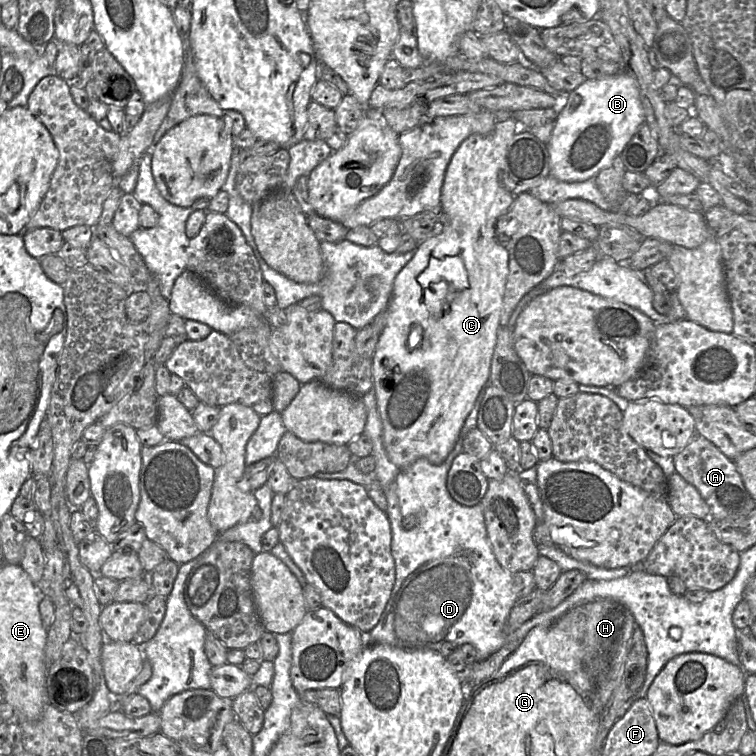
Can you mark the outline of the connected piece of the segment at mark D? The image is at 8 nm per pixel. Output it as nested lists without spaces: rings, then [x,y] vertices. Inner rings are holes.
[[[374,388],[362,396],[366,407],[367,419],[364,432],[372,441],[372,455],[375,458],[375,469],[372,473],[362,473],[355,466],[355,460],[360,457],[351,455],[351,461],[346,469],[333,473],[318,473],[321,479],[347,479],[363,486],[379,483],[387,499],[386,514],[391,525],[391,549],[395,561],[395,583],[390,599],[379,622],[367,634],[369,645],[386,644],[404,650],[433,649],[439,651],[445,642],[451,642],[457,647],[465,643],[472,644],[477,650],[477,661],[483,661],[498,652],[506,643],[516,644],[516,649],[522,643],[530,630],[537,626],[547,626],[553,621],[550,614],[556,609],[540,611],[522,624],[508,638],[504,635],[504,627],[515,602],[513,574],[504,569],[497,561],[485,524],[481,504],[465,506],[455,501],[447,489],[447,476],[453,460],[459,453],[453,453],[461,445],[462,427],[453,450],[445,461],[439,465],[432,464],[426,458],[419,458],[413,464],[400,470],[393,464],[383,444],[383,427],[379,416]],[[414,515],[417,525],[411,530],[402,527],[403,517]]]

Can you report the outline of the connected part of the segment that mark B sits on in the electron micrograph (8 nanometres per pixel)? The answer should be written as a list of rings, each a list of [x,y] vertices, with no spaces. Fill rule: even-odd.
[[[626,70],[612,76],[586,79],[570,92],[564,107],[559,111],[555,126],[546,144],[550,155],[550,175],[565,182],[582,182],[596,175],[619,156],[637,131],[645,122],[645,110],[640,99],[640,91],[635,78]]]

